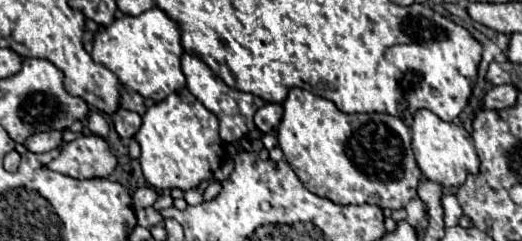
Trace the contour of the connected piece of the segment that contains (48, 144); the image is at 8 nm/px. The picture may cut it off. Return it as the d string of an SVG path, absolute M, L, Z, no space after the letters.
M50 130L50 132L40 132L40 134L32 134L32 138L28 138L26 142L26 148L30 152L50 152L58 146L62 146L64 140L62 140L62 132L60 130Z

